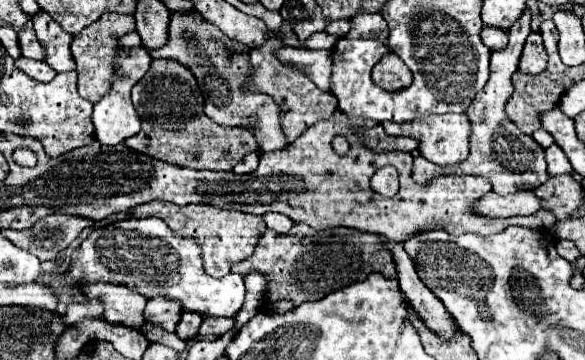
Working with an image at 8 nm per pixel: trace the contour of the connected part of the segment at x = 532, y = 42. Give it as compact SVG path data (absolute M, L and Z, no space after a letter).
M532 31L524 43L518 71L538 75L538 73L542 73L544 67L546 67L546 51L542 47L542 37L538 31Z

